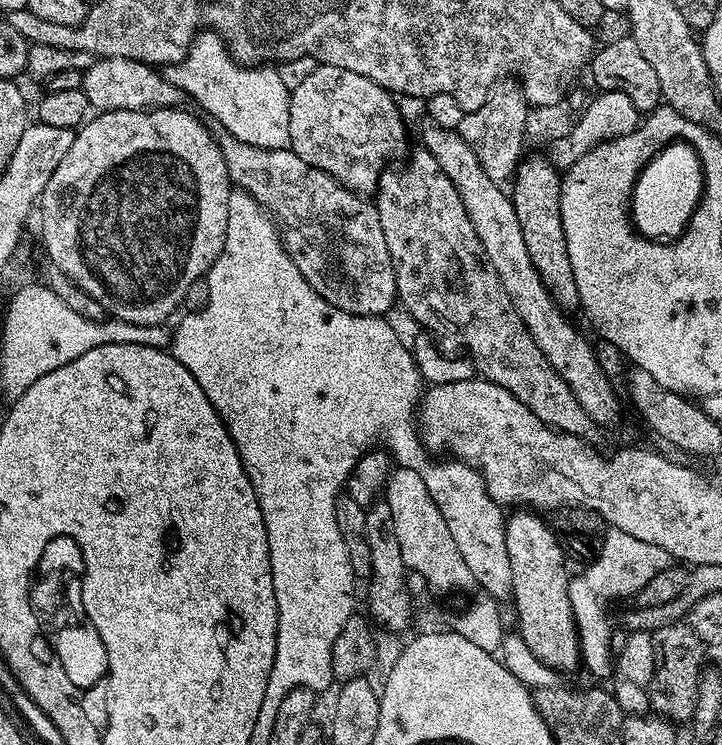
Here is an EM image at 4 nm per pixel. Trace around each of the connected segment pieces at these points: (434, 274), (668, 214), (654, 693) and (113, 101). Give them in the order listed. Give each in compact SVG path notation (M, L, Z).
M423 146L408 160L405 168L397 172L385 170L380 174L380 182L374 193L374 214L380 223L382 248L388 251L392 259L392 272L396 282L396 295L399 303L420 323L428 326L432 316L441 316L454 331L460 335L462 343L468 347L467 355L475 371L483 379L492 380L518 398L539 420L555 428L558 432L567 432L569 436L587 437L588 431L594 428L592 419L578 406L578 398L566 386L566 382L546 362L542 350L538 350L536 339L526 330L522 318L518 318L518 310L510 302L510 298L502 290L502 282L498 274L490 266L484 253L484 247L472 229L470 218L466 214L466 206L462 206L462 198L446 178L442 166L434 162L434 158Z
M681 140L668 144L642 167L636 180L630 205L633 227L648 239L679 239L688 226L693 210L700 203L703 184L700 156L691 144Z
M679 622L666 625L652 632L652 641L656 647L656 669L648 683L648 699L655 715L663 716L673 722L691 721L698 697L698 684L701 672L706 667L704 652L706 645L688 623Z
M96 58L89 68L83 69L83 90L89 109L97 113L114 110L149 108L174 108L181 103L182 93L178 86L165 80L155 67L130 58Z

